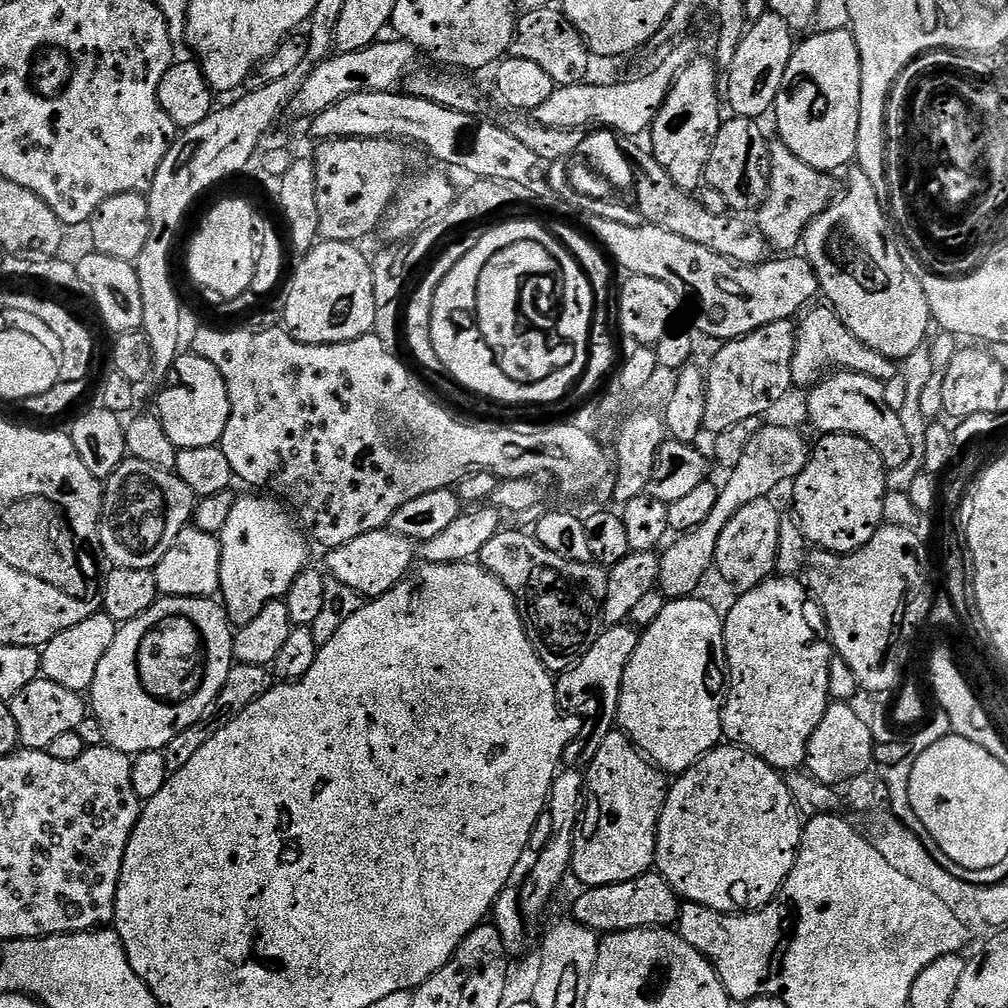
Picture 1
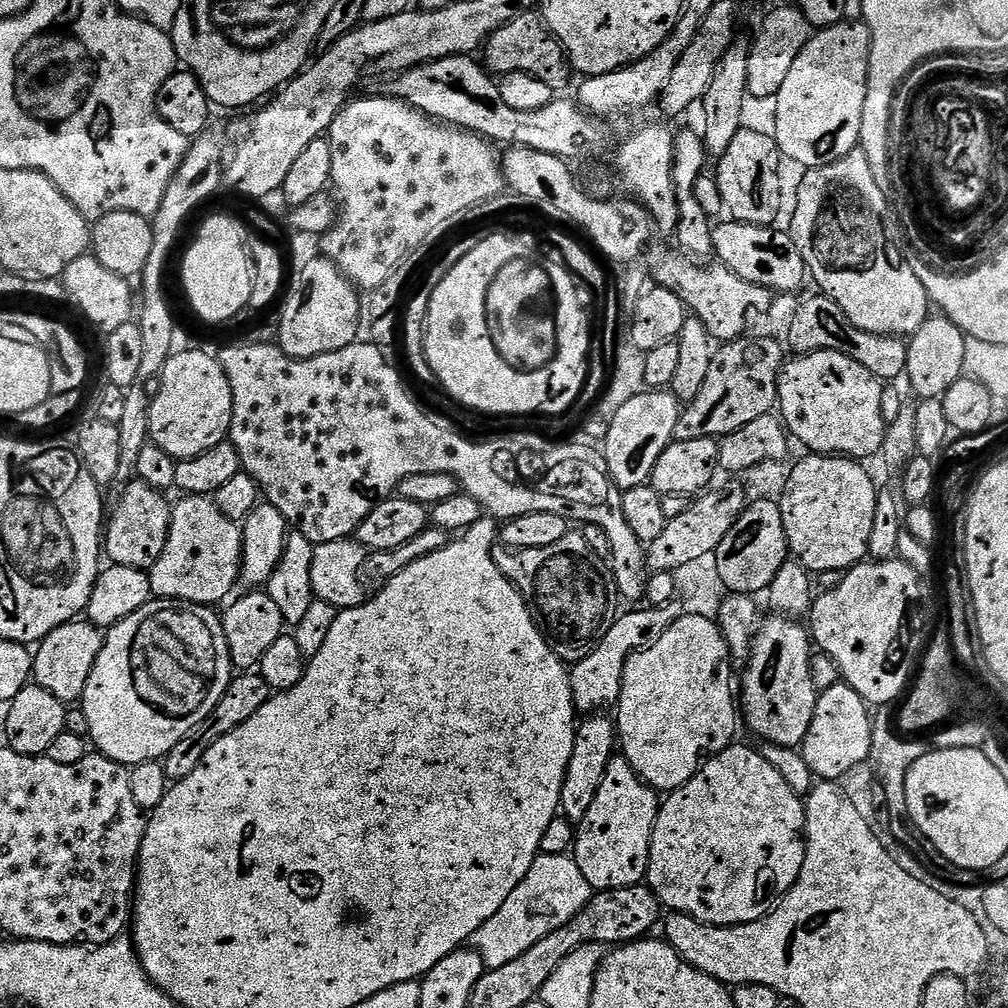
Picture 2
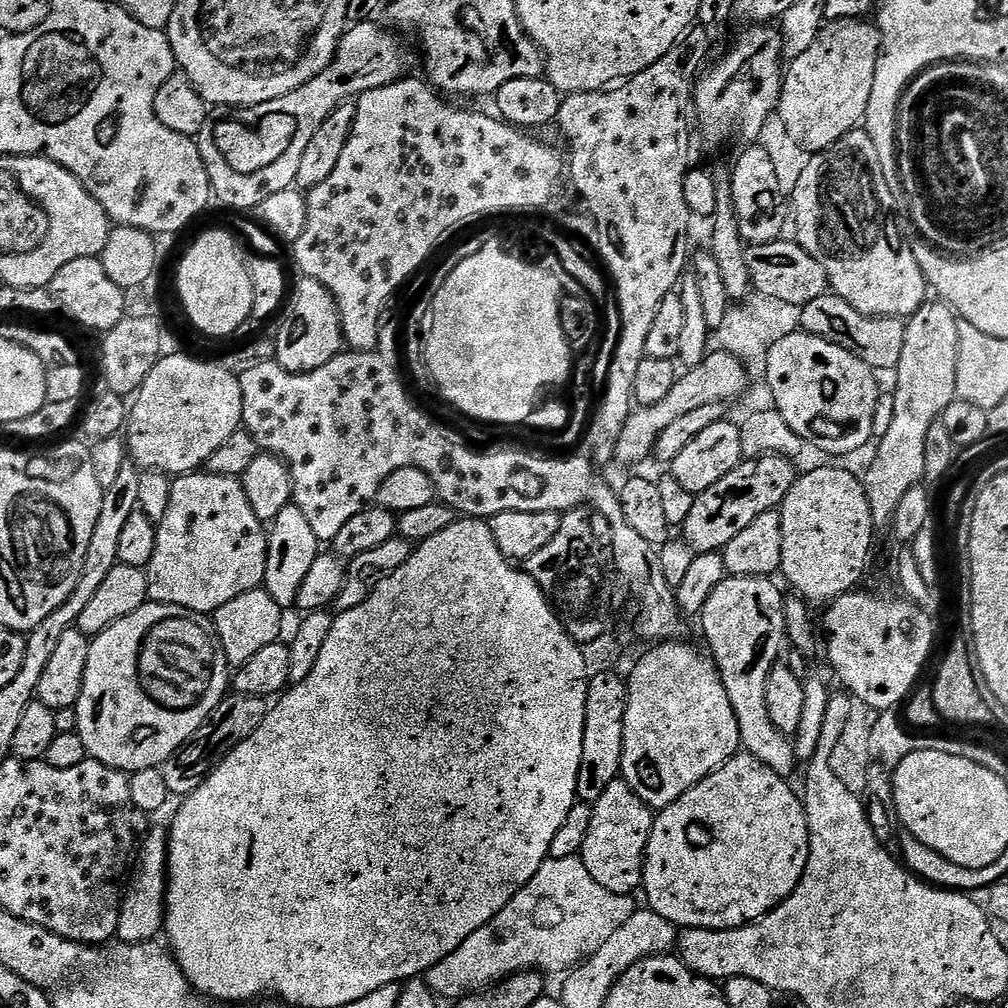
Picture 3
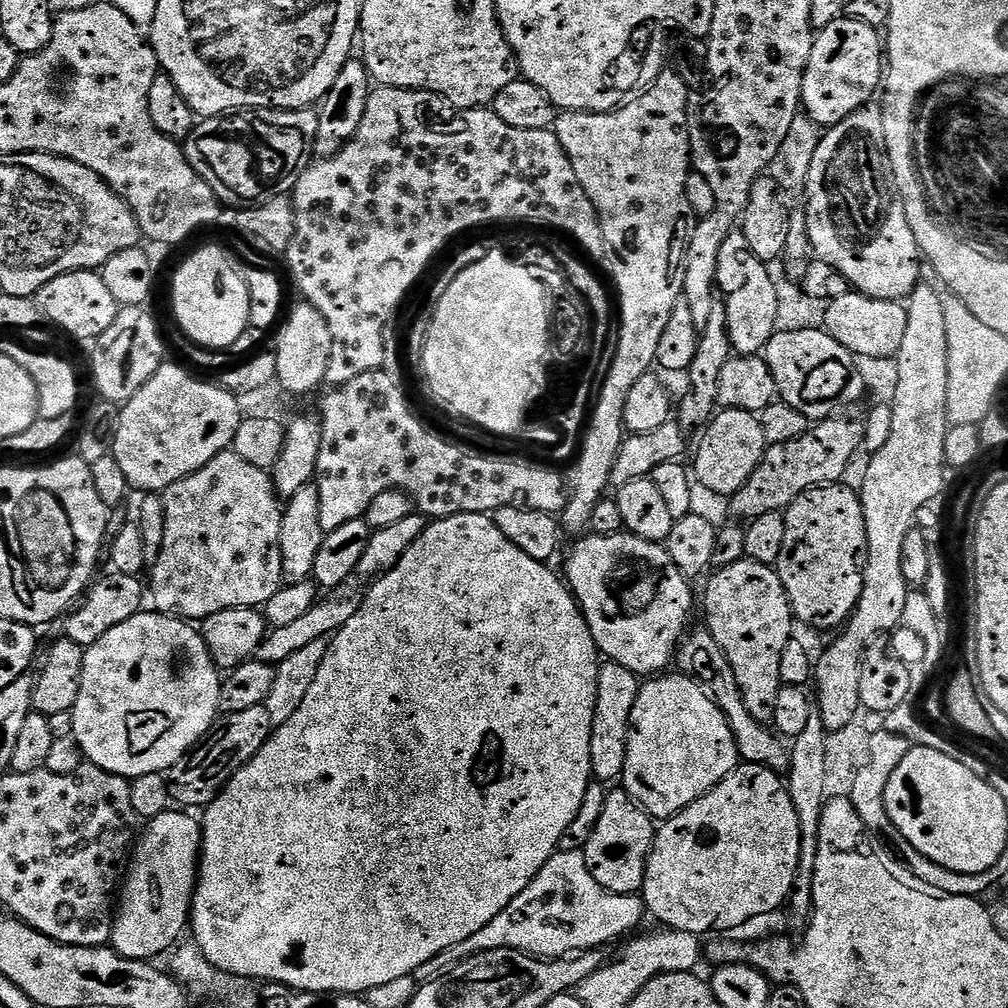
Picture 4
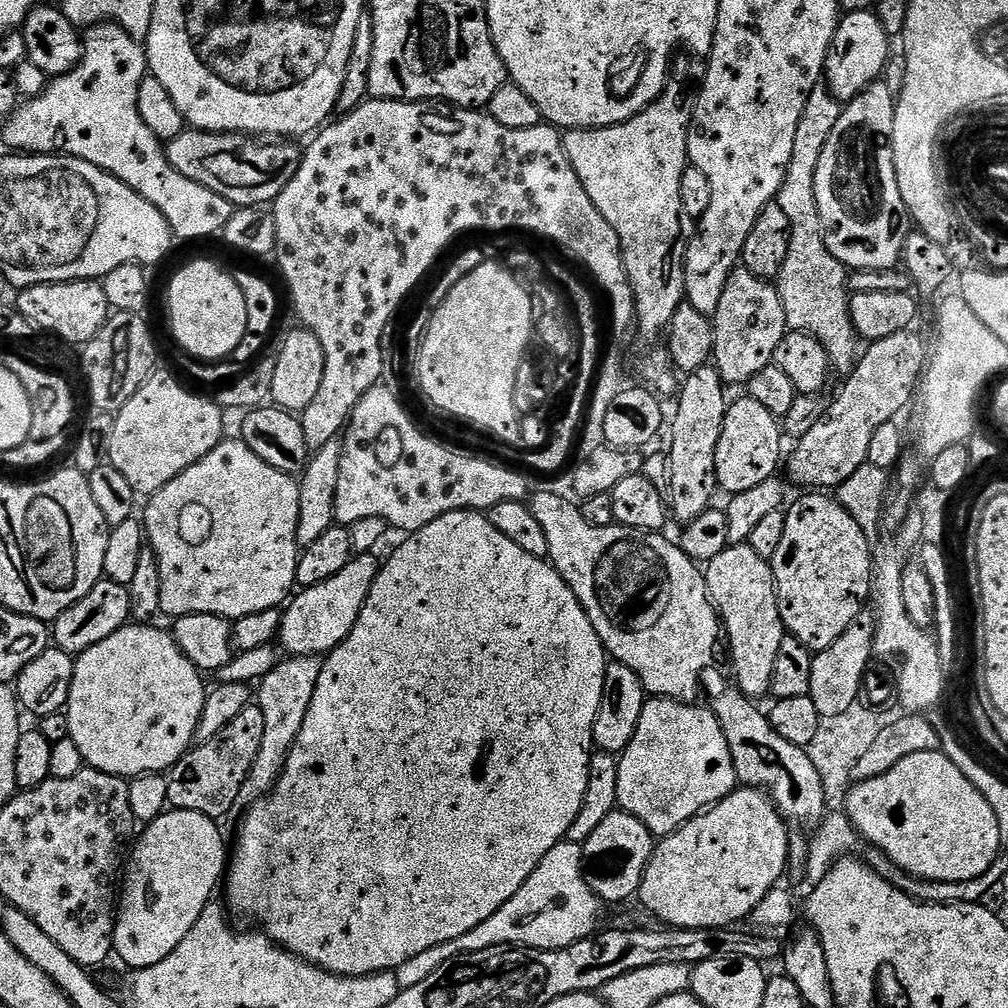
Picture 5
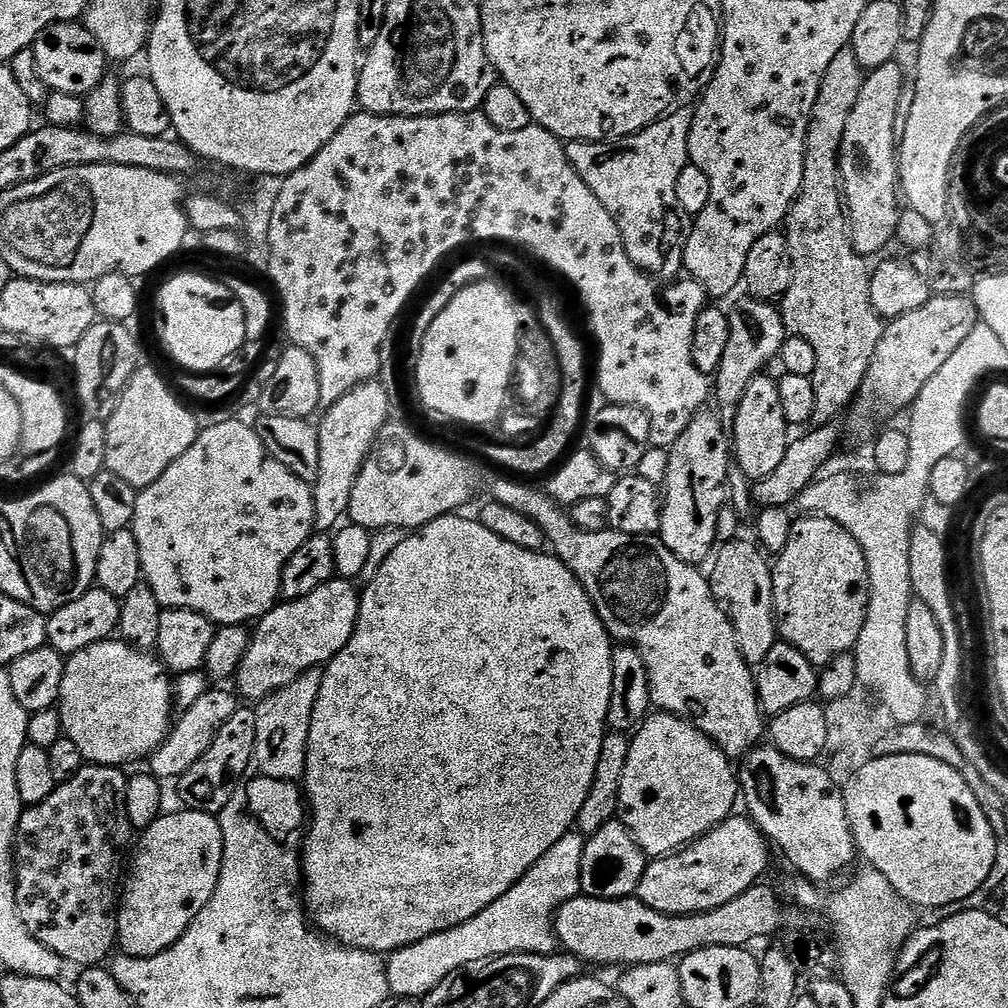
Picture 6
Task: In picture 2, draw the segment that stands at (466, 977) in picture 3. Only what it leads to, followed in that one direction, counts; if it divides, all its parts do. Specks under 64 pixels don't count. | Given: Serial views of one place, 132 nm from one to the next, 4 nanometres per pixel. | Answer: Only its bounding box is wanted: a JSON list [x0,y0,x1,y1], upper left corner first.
[471,855,594,969]

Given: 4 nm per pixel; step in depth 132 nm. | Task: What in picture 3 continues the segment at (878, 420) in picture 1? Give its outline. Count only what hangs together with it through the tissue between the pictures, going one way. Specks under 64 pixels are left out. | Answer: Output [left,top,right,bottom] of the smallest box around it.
[762,330,882,456]

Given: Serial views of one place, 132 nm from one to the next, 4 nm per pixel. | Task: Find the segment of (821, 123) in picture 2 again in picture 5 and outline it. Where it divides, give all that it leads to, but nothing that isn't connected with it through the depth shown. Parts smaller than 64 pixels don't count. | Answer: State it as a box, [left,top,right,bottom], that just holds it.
[823,11,890,102]

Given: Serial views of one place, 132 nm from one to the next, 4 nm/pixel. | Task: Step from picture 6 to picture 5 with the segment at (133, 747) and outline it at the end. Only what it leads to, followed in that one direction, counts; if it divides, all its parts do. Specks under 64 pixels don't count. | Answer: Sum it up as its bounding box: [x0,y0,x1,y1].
[66,622,206,778]

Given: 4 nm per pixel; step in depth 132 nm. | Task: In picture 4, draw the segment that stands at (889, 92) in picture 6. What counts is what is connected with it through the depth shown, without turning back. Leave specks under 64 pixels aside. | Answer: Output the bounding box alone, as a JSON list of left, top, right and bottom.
[806,102,922,300]

